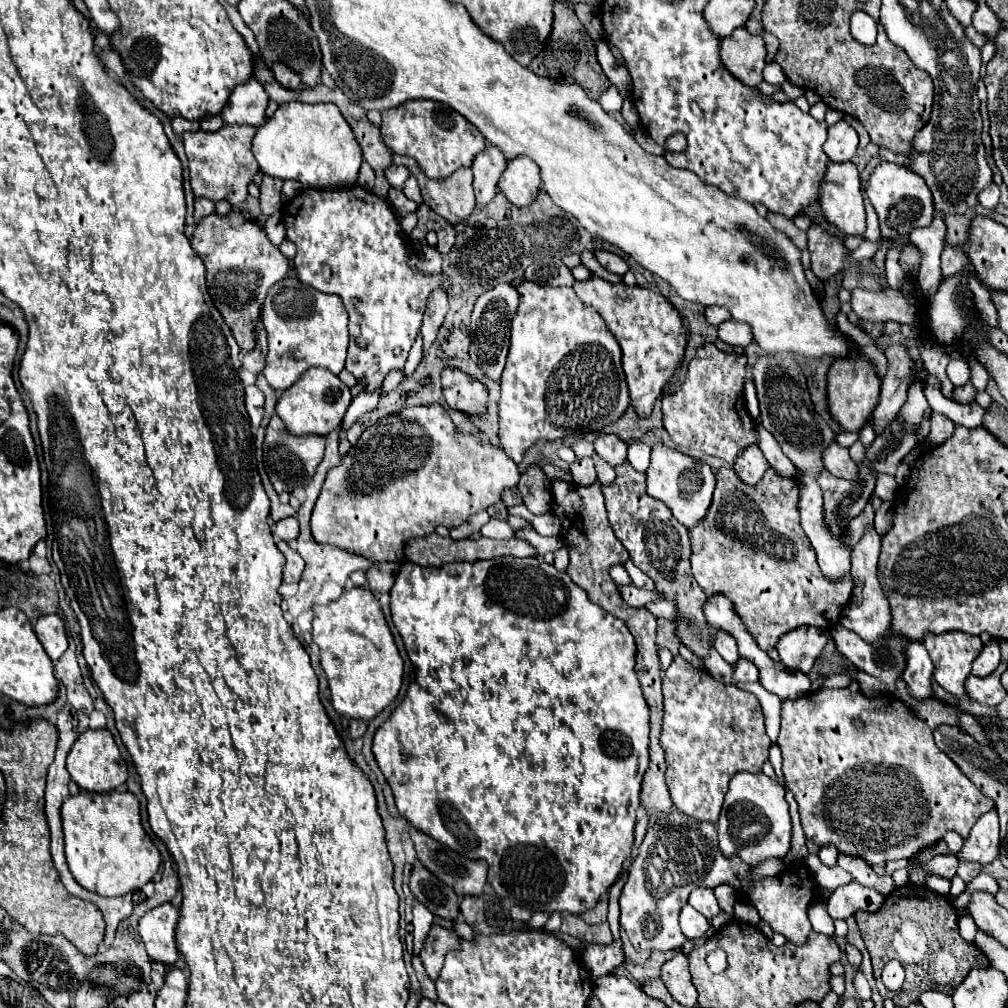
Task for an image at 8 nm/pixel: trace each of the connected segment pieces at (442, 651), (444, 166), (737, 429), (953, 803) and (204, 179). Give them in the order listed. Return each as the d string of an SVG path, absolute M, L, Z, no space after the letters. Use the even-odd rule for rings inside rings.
M501 556L501 558L491 558L491 560L477 560L477 562L451 562L451 564L443 564L443 566L417 566L411 562L405 562L399 566L399 574L395 578L395 584L391 588L391 618L395 628L399 630L399 634L405 640L407 646L407 654L409 660L415 668L415 686L419 686L419 690L425 692L425 696L417 696L417 692L409 692L407 694L407 712L393 712L393 716L389 718L389 722L383 722L379 726L379 730L375 732L375 740L373 740L373 754L375 760L381 768L381 772L385 774L389 786L393 788L395 794L395 802L397 802L397 810L399 814L403 814L415 828L423 830L425 834L429 834L431 838L439 840L441 844L459 850L463 856L471 858L471 860L485 860L489 866L489 884L493 886L493 890L497 892L499 898L509 900L513 904L525 906L529 910L545 910L545 912L569 912L569 914L583 914L587 910L591 910L597 900L601 898L601 894L605 894L611 884L617 882L623 862L631 856L631 848L633 848L633 828L635 828L635 816L637 816L637 808L639 808L639 794L641 794L641 782L643 782L643 774L649 766L649 708L647 702L643 698L643 692L639 688L637 676L635 676L635 640L631 636L631 632L627 630L627 624L607 612L603 612L603 608L599 608L597 604L591 604L591 600L587 598L587 592L583 592L583 588L579 588L567 572L559 572L555 566L547 564L541 558L513 558L513 556Z
M407 100L401 106L383 112L383 140L393 152L407 154L419 162L429 178L447 178L461 166L469 166L471 160L485 148L483 134L469 124L453 108L435 100Z
M703 344L697 350L681 388L663 396L663 424L679 448L705 452L733 464L741 448L755 444L757 422L750 417L743 399L745 362L743 354L721 352L715 344Z
M839 688L839 690L815 690L799 700L783 700L781 702L781 732L779 732L779 748L783 754L783 774L785 774L785 784L787 788L793 792L797 806L799 806L799 816L801 816L801 826L805 830L807 840L815 842L817 846L825 846L825 844L833 844L837 846L837 850L841 854L855 854L855 856L863 856L869 864L881 864L881 862L889 862L889 860L909 860L915 854L919 854L921 850L929 848L931 844L935 844L937 840L941 840L941 836L947 830L957 832L961 838L969 838L969 832L973 828L973 824L979 820L981 814L989 812L991 808L995 808L995 802L991 798L987 798L979 788L975 788L975 784L971 784L971 780L967 780L967 776L963 776L963 772L959 772L959 768L955 766L955 762L943 754L935 742L933 742L933 732L931 728L919 720L909 706L905 706L901 700L893 698L893 696L875 696L875 698L867 698L861 692L851 694L847 688ZM853 720L861 720L863 728L857 730L853 726Z
M223 126L217 132L199 130L183 134L195 198L209 198L213 202L229 200L233 206L239 206L247 198L247 184L259 172L259 164L251 152L255 132L257 128L253 126Z

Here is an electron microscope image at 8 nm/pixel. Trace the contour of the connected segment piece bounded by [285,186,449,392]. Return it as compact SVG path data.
M359 186L327 192L305 190L285 208L285 224L287 238L297 244L297 256L293 264L299 280L321 292L337 294L349 314L349 354L345 368L357 380L361 380L363 376L367 378L367 392L375 390L379 384L383 384L383 378L389 370L403 368L419 332L427 296L439 286L449 290L449 280L445 278L445 274L423 276L409 268L407 246L395 212L383 198Z

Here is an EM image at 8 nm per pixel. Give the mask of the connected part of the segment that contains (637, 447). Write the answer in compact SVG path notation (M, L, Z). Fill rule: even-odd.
M631 442L629 444L629 456L627 456L627 460L631 462L631 466L635 470L641 470L641 472L647 470L647 466L649 466L649 450L651 448L645 442Z

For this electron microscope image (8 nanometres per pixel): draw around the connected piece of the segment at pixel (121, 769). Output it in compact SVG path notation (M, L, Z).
M87 730L81 734L67 754L67 770L71 780L75 780L79 788L87 792L109 792L123 786L127 780L127 764L121 762L121 752L109 730Z

